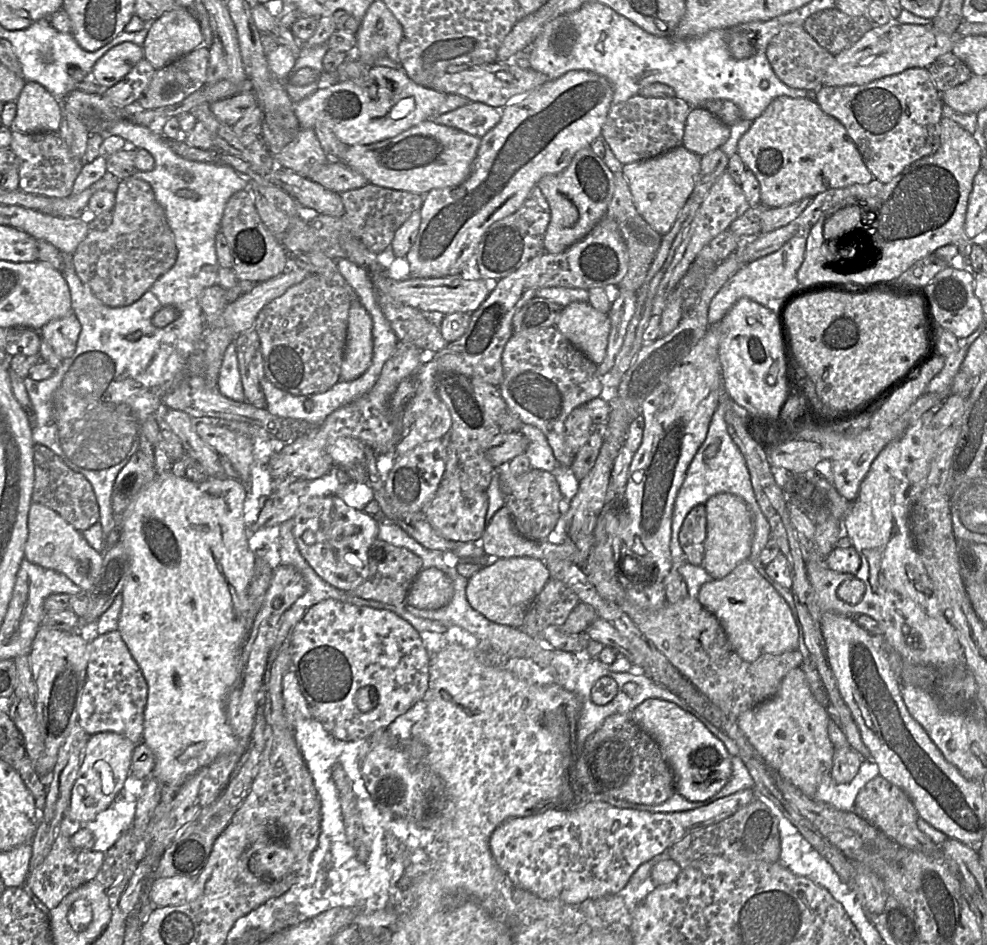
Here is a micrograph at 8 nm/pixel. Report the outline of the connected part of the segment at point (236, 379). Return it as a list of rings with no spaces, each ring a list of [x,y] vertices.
[[[232,342],[226,349],[218,380],[220,392],[227,398],[245,402],[245,394],[238,364],[237,345]]]

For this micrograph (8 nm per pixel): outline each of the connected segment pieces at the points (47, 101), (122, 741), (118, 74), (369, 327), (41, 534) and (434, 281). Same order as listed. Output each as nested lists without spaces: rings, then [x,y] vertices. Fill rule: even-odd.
[[[28,81],[16,100],[17,114],[13,129],[23,133],[58,132],[63,105],[44,86]]]
[[[102,732],[89,737],[77,778],[71,790],[68,816],[80,825],[93,821],[96,816],[106,810],[122,791],[125,781],[131,774],[132,755],[135,744],[123,735],[114,732]],[[111,772],[114,788],[110,793],[102,790],[101,775]],[[87,798],[95,799],[94,805],[86,805]]]
[[[131,42],[119,44],[96,62],[93,68],[95,82],[107,90],[123,80],[143,58],[141,46]]]
[[[353,301],[349,310],[347,343],[341,366],[340,381],[360,377],[373,357],[373,322],[360,301]]]
[[[32,502],[28,513],[28,539],[24,554],[25,559],[30,562],[64,574],[85,592],[89,592],[97,583],[104,562],[104,553],[93,549],[83,537],[82,532],[73,528],[55,511],[37,502]]]
[[[388,275],[375,276],[372,284],[379,292],[424,313],[441,312],[442,314],[451,314],[458,312],[471,315],[481,306],[490,293],[486,282],[482,278],[465,280],[460,275],[427,279],[409,278],[404,281],[394,280]]]

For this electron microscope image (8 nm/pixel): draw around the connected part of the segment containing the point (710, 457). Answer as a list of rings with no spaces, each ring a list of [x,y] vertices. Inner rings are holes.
[[[718,406],[716,408],[710,421],[705,440],[699,447],[694,458],[692,459],[687,469],[685,479],[677,494],[674,503],[671,526],[672,533],[670,541],[670,552],[672,559],[672,569],[678,570],[679,567],[687,563],[687,558],[679,544],[679,532],[686,516],[690,513],[690,511],[696,506],[705,505],[705,503],[712,496],[720,493],[729,493],[738,496],[745,501],[748,509],[751,511],[754,524],[754,533],[751,543],[751,554],[748,560],[750,560],[755,565],[758,573],[763,578],[765,578],[785,599],[792,611],[794,620],[798,625],[799,618],[797,615],[797,608],[794,602],[794,597],[792,595],[793,593],[791,592],[791,589],[786,589],[785,587],[782,587],[781,585],[777,584],[766,575],[766,573],[764,572],[764,568],[759,568],[757,559],[761,551],[766,546],[767,541],[771,537],[771,526],[767,518],[762,513],[758,501],[755,497],[750,475],[746,467],[744,458],[728,433],[727,424],[725,421],[725,414],[725,406]]]

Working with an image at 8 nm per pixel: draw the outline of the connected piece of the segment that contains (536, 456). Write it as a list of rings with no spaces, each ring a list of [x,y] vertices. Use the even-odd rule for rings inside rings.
[[[523,425],[519,431],[527,440],[525,455],[530,470],[539,470],[552,474],[558,464],[541,431],[530,425]]]

